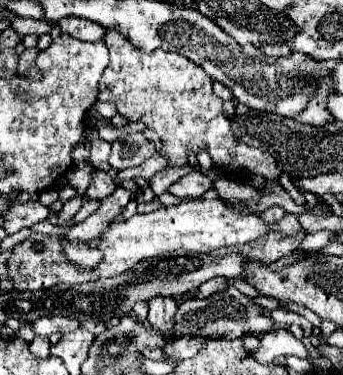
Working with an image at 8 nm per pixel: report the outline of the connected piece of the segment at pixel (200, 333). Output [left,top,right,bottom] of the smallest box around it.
[173,287,275,339]

